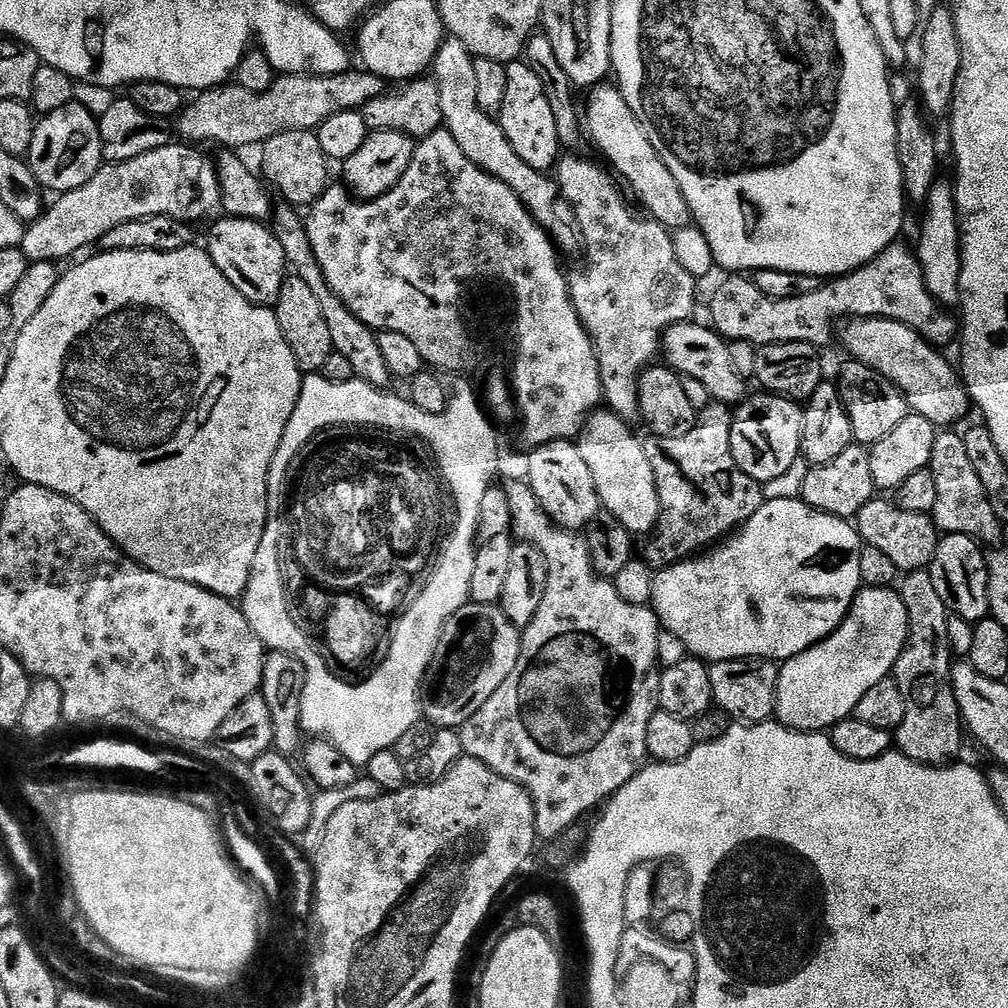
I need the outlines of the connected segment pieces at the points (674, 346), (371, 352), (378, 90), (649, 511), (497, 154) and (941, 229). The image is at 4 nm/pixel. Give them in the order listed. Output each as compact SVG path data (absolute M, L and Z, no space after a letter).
M685 322L676 324L672 328L665 328L662 337L662 356L663 359L668 359L665 360L667 367L681 377L701 384L712 395L713 401L729 406L739 405L746 396L746 391L744 392L746 380L734 370L728 353L728 344L719 332L708 326L703 328L696 323Z
M277 207L274 212L274 220L276 216L276 225L274 231L277 240L279 240L282 250L284 251L285 261L294 267L295 275L299 276L302 282L306 282L306 286L310 286L310 290L314 290L314 294L318 298L318 302L322 306L322 314L326 318L326 326L330 326L330 338L332 339L332 347L337 353L344 355L350 360L355 375L359 379L367 380L370 384L384 386L387 380L390 380L390 373L386 362L380 353L380 347L376 341L377 333L369 328L367 324L362 323L352 311L347 308L342 301L332 293L328 283L324 280L324 275L320 269L320 263L317 262L316 256L312 252L312 247L308 241L308 230L299 211L293 210L291 207Z
M349 70L334 76L284 74L261 93L241 86L217 86L204 90L189 108L187 105L183 109L179 117L180 128L189 136L189 141L209 140L212 144L229 144L232 150L252 144L261 145L282 132L313 131L334 113L357 111L374 97L384 94L386 84L381 77L359 71Z
M597 410L585 420L578 447L582 462L586 462L594 478L603 511L610 512L626 526L628 532L639 536L651 533L659 523L660 499L645 445L636 441L628 424L625 417L611 410Z
M455 38L445 39L436 52L434 61L434 79L440 86L440 97L442 98L442 118L444 119L443 127L454 138L454 142L458 142L458 146L462 146L462 150L466 154L466 158L470 158L478 167L497 176L499 180L506 186L510 186L520 196L520 201L524 207L532 213L537 221L545 222L556 212L556 200L558 204L558 188L555 183L545 173L537 172L526 162L522 162L522 158L518 158L518 154L510 146L510 142L506 138L506 134L500 129L499 123L489 113L483 112L478 102L478 78L476 77L477 61L474 59L468 47L462 41Z
M943 178L937 179L927 200L923 201L924 225L920 228L920 245L914 251L924 275L924 285L928 293L941 306L955 305L960 298L960 224L956 215L954 188Z

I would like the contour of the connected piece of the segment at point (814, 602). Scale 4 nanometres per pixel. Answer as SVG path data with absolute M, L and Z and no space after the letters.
M768 498L749 520L744 521L739 531L711 550L659 569L652 581L650 606L660 619L661 629L667 635L669 632L677 636L692 651L689 653L693 657L705 662L783 662L822 642L846 618L862 587L861 551L860 536L847 519L812 506L807 508L800 500Z

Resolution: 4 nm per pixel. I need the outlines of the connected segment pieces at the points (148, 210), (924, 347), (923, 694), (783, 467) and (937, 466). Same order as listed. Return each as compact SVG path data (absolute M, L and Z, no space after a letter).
M169 142L165 148L155 148L150 150L146 154L142 154L138 158L133 160L122 160L116 163L108 162L101 167L100 171L94 174L94 178L90 178L90 182L86 182L80 188L75 188L75 190L70 192L61 193L55 200L57 200L53 205L52 203L45 209L44 213L36 221L33 221L26 229L23 236L23 242L21 248L23 253L26 254L28 260L31 263L36 263L38 261L50 261L52 263L61 262L60 260L68 258L74 255L76 252L83 250L87 244L95 245L101 240L107 232L114 230L114 226L118 226L122 222L130 222L131 220L137 220L138 218L146 218L147 216L174 216L177 220L182 220L185 222L195 222L199 216L204 216L212 207L219 205L221 203L222 197L220 195L220 180L218 177L217 167L207 160L200 152L195 152L192 147L187 143L176 144L176 142Z
M861 316L847 321L848 324L841 334L840 340L849 352L851 359L858 364L864 364L874 369L878 374L885 376L889 382L903 394L904 401L915 415L926 418L937 426L956 426L956 423L967 414L970 409L968 389L965 388L963 379L958 375L957 369L948 365L944 356L939 356L937 349L929 344L923 336L917 334L910 326L893 320L883 320L877 316Z
M931 571L901 575L898 591L908 615L908 641L896 662L894 679L906 701L906 718L894 732L894 744L906 758L919 764L947 766L959 759L964 739L963 721L953 696L950 665L954 653L948 647L948 607L934 590Z
M749 395L735 409L732 417L730 450L734 462L746 475L754 478L762 486L768 486L771 480L782 479L795 466L796 460L801 459L800 431L804 414L801 405L787 396L759 395Z
M944 430L937 435L928 468L934 474L934 487L938 490L938 498L930 513L937 529L944 534L953 532L970 536L977 542L999 541L1002 525L990 506L990 498L982 486L982 478L978 478L966 455L964 438L959 431Z

